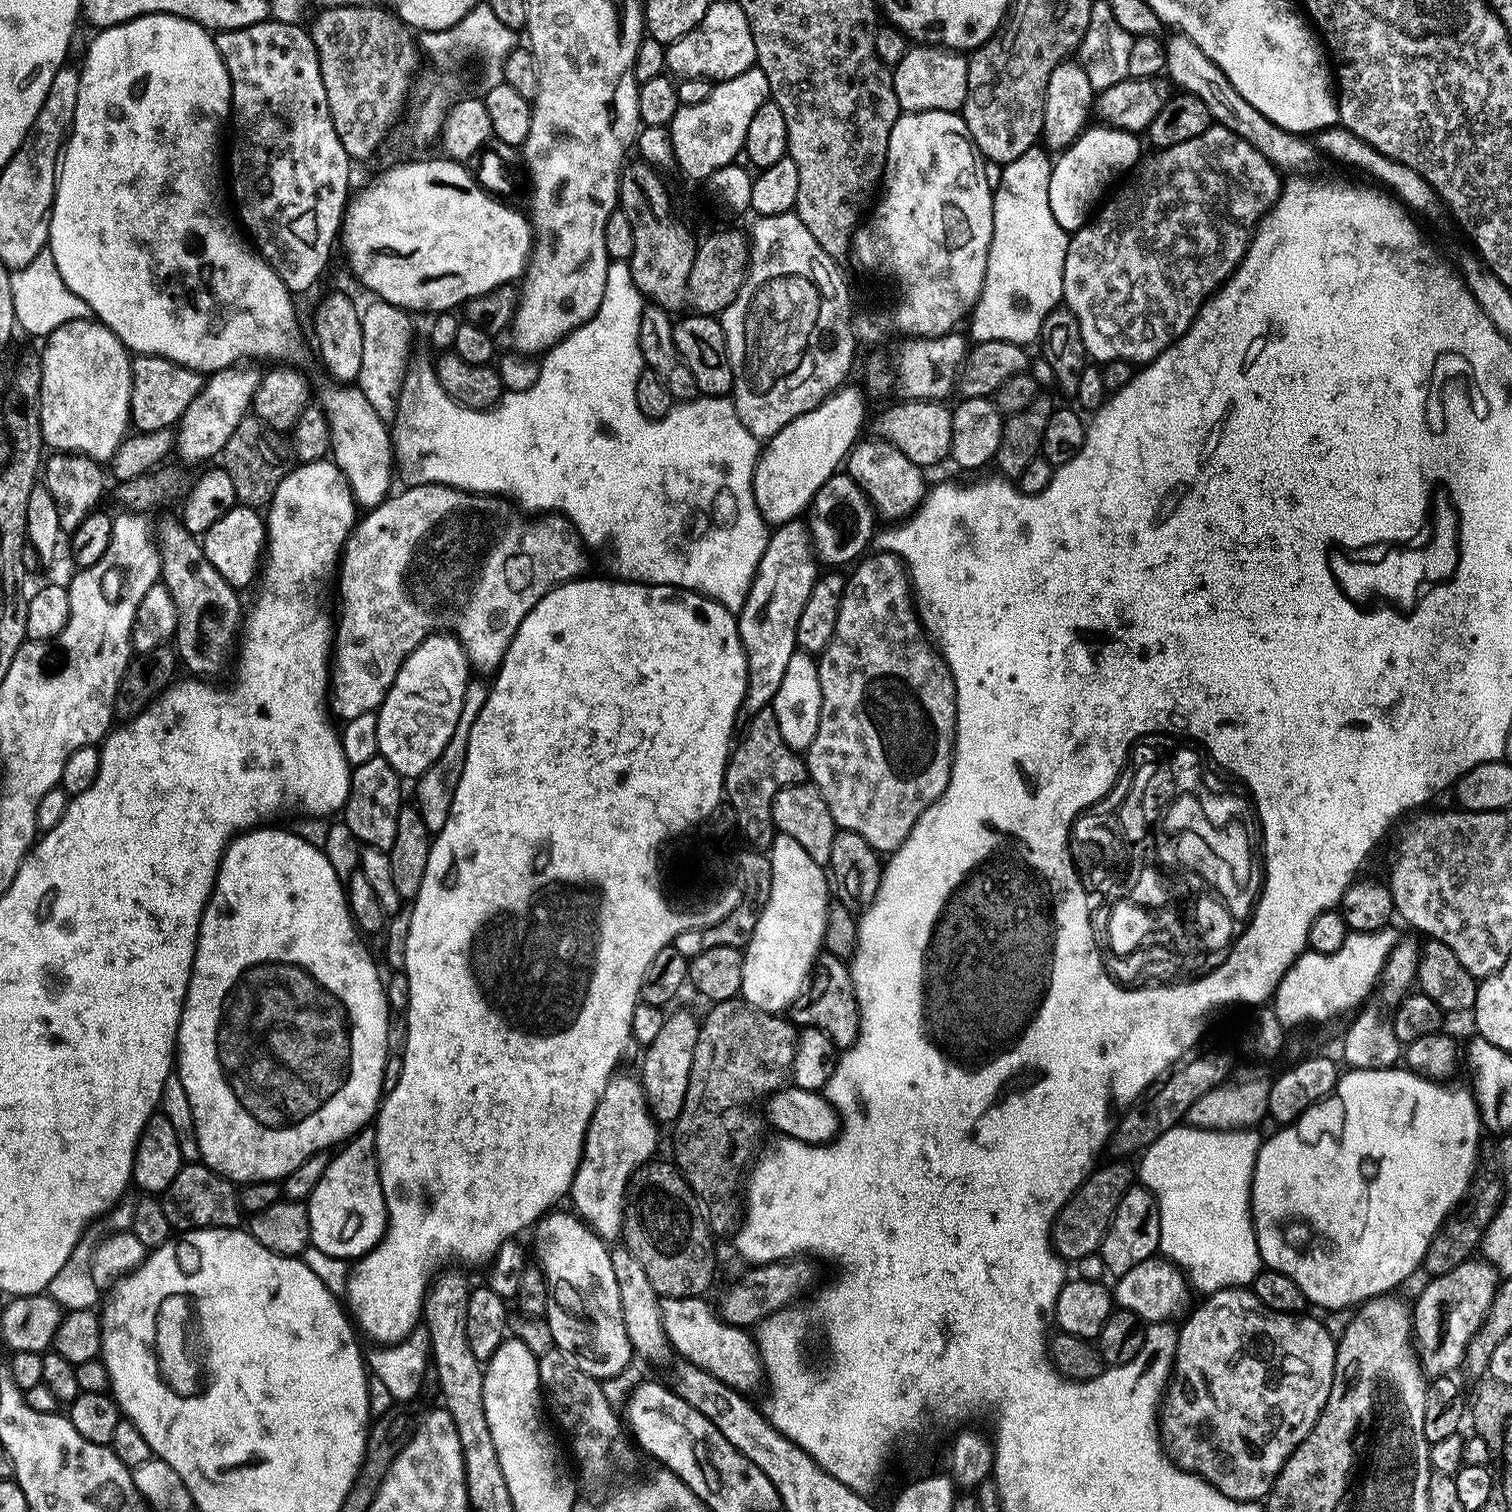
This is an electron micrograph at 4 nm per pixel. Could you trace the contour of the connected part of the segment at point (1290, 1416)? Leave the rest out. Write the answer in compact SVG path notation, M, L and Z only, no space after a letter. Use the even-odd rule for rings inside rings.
M1241 1286L1213 1292L1196 1313L1193 1311L1183 1321L1185 1324L1179 1327L1176 1337L1176 1363L1169 1389L1176 1392L1174 1396L1182 1396L1184 1388L1186 1402L1202 1400L1202 1404L1162 1408L1162 1418L1170 1418L1170 1426L1174 1426L1174 1420L1178 1420L1176 1424L1202 1424L1202 1434L1178 1436L1168 1440L1216 1440L1214 1434L1222 1434L1222 1450L1220 1446L1216 1446L1216 1458L1226 1464L1222 1466L1224 1470L1218 1470L1218 1480L1214 1482L1216 1472L1212 1472L1208 1483L1213 1484L1222 1495L1231 1500L1260 1502L1272 1491L1272 1483L1276 1481L1279 1467L1287 1462L1292 1451L1310 1434L1330 1398L1330 1386L1336 1365L1336 1340L1328 1333L1326 1325L1319 1324L1303 1314L1291 1316L1277 1309L1275 1312L1274 1309L1267 1308L1254 1293L1248 1291L1252 1290ZM1264 1440L1266 1454L1264 1450L1254 1450L1248 1444L1258 1444ZM1232 1444L1236 1446L1238 1458L1224 1460L1230 1454L1228 1448L1232 1448Z

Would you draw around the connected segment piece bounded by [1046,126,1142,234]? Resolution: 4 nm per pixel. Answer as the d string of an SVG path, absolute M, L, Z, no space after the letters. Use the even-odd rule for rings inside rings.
M1111 126L1092 127L1087 127L1084 133L1057 155L1060 157L1057 158L1052 173L1047 173L1046 176L1052 212L1065 232L1069 234L1087 225L1094 209L1109 191L1108 183L1119 172L1121 174L1131 172L1142 159L1141 137L1137 133L1123 132Z

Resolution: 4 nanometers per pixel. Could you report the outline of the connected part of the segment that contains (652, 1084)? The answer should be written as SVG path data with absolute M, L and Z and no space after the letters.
M697 1021L692 1026L662 1026L661 1033L654 1042L647 1045L644 1074L641 1079L644 1102L651 1119L660 1126L673 1125L680 1117L686 1100L686 1090L689 1088L690 1066L693 1065L694 1046L698 1034L701 1033L702 1022Z

